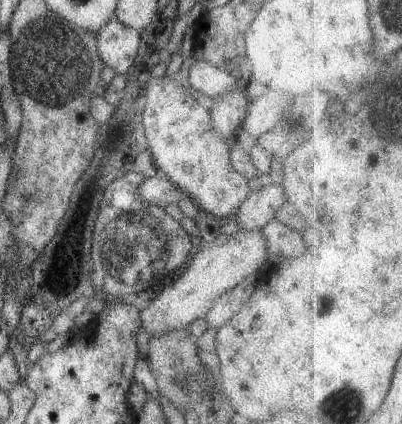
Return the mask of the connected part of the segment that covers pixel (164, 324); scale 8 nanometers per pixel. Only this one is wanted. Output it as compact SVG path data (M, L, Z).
M239 228L224 244L201 246L189 262L188 268L183 270L176 280L161 285L156 290L156 297L148 302L145 309L140 310L140 327L148 336L157 336L167 330L188 331L188 325L197 321L197 318L204 319L222 293L239 286L245 277L262 269L267 256L264 236L257 229L246 231Z

